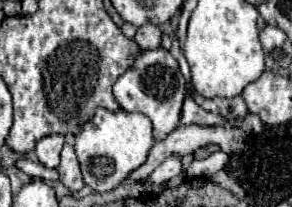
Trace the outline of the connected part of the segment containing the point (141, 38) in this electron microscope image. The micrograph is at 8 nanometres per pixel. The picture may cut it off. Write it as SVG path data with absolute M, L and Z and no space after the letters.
M146 23L144 27L140 27L134 35L134 41L138 43L138 47L144 49L158 49L160 47L160 29L152 23Z

